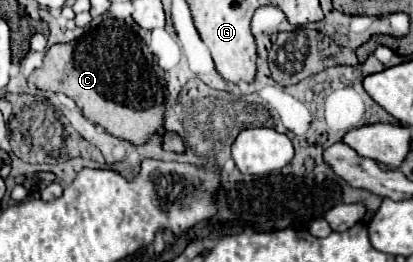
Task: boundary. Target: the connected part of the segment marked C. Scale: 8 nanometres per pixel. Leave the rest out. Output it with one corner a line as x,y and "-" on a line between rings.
105,18
97,28
91,28
81,38
67,44
53,44
45,54
43,66
33,72
31,82
41,90
71,96
91,122
101,124
117,138
145,144
153,136
163,136
163,150
177,154
183,154
185,150
179,134
163,130
167,92
165,70
155,62
145,42
125,22

